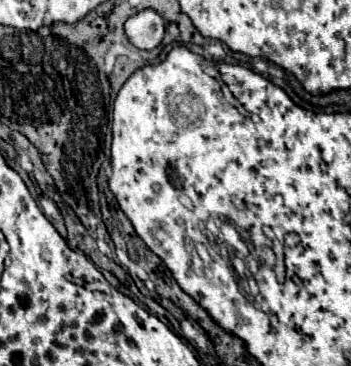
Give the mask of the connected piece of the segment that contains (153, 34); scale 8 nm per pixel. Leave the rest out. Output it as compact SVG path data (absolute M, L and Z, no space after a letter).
M142 9L130 15L124 23L128 39L138 49L154 49L164 37L164 21L154 9Z

